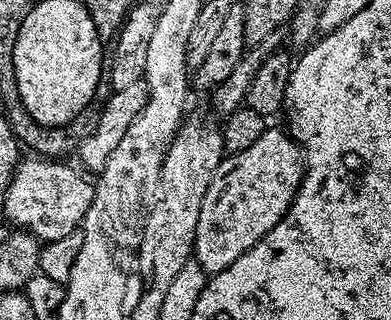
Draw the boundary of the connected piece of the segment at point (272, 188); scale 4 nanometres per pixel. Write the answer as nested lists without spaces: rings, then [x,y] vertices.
[[[265,129],[261,137],[257,137],[253,145],[249,145],[249,149],[223,158],[213,173],[213,181],[209,181],[209,189],[205,189],[205,201],[201,201],[201,217],[197,217],[195,234],[194,262],[199,263],[208,276],[213,276],[229,269],[229,265],[233,265],[233,261],[237,261],[241,253],[253,249],[253,245],[257,245],[257,241],[261,241],[261,237],[265,237],[265,233],[269,233],[269,229],[273,229],[273,225],[277,225],[277,221],[285,217],[299,193],[304,170],[305,159],[301,154],[300,144],[283,129]]]

